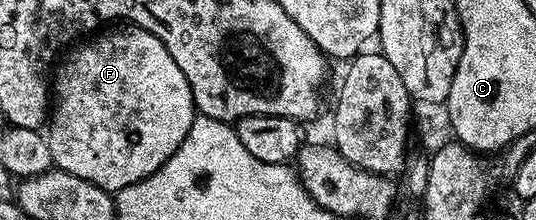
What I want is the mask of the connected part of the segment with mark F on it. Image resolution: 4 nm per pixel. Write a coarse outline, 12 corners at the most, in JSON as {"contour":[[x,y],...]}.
{"contour":[[152,33],[75,46],[48,123],[61,166],[117,193],[196,114]]}

